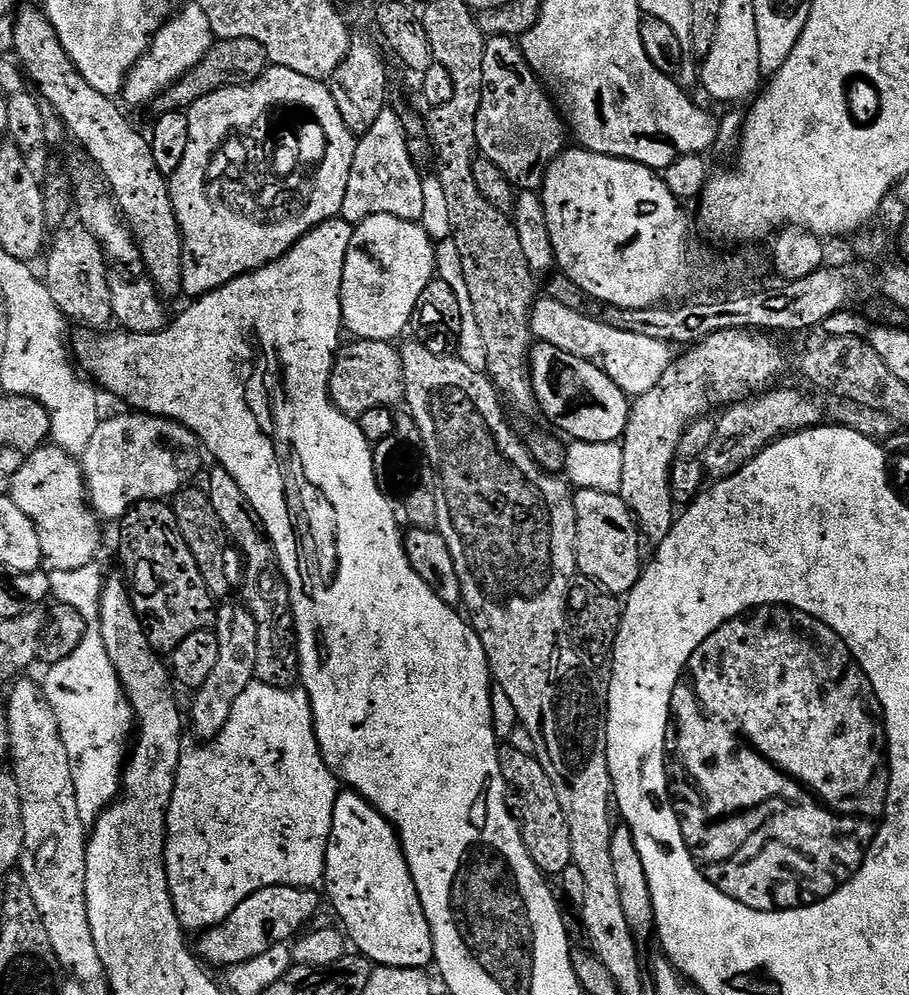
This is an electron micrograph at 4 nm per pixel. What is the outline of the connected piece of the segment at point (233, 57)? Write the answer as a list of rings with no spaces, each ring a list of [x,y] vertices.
[[[230,38],[216,40],[211,50],[204,55],[198,66],[184,75],[176,84],[170,85],[161,96],[156,97],[154,108],[157,113],[179,112],[197,104],[202,98],[223,88],[241,88],[260,79],[270,67],[266,50],[254,38]]]

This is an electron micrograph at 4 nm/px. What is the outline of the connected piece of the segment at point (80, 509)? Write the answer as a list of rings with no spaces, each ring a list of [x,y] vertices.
[[[55,446],[40,448],[12,476],[10,495],[38,530],[44,559],[55,571],[82,570],[97,559],[102,521],[88,502],[82,464],[75,455]]]

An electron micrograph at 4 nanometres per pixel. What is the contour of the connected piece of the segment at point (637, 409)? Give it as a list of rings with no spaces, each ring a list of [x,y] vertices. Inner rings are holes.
[[[746,329],[722,330],[720,333],[710,334],[705,340],[691,345],[685,351],[688,352],[685,356],[677,355],[658,382],[658,386],[654,386],[654,390],[631,401],[628,409],[628,425],[622,437],[624,462],[622,486],[618,494],[635,516],[641,533],[647,539],[649,536],[653,540],[653,545],[660,545],[676,523],[678,508],[672,505],[672,484],[674,488],[674,465],[680,456],[682,434],[694,421],[703,420],[711,413],[708,411],[711,410],[715,400],[722,404],[720,406],[731,406],[749,395],[748,388],[764,390],[769,387],[767,384],[779,374],[780,367],[784,364],[783,358],[780,357],[779,346],[771,339],[775,340],[763,331]]]

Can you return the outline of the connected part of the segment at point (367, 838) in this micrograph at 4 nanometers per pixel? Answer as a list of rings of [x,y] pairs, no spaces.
[[[341,791],[334,802],[322,884],[332,895],[332,908],[340,915],[339,923],[347,939],[354,945],[355,951],[369,958],[373,965],[427,969],[433,963],[434,942],[430,922],[426,922],[426,914],[418,898],[418,886],[414,886],[404,848],[400,845],[400,835],[379,810],[357,792]]]

